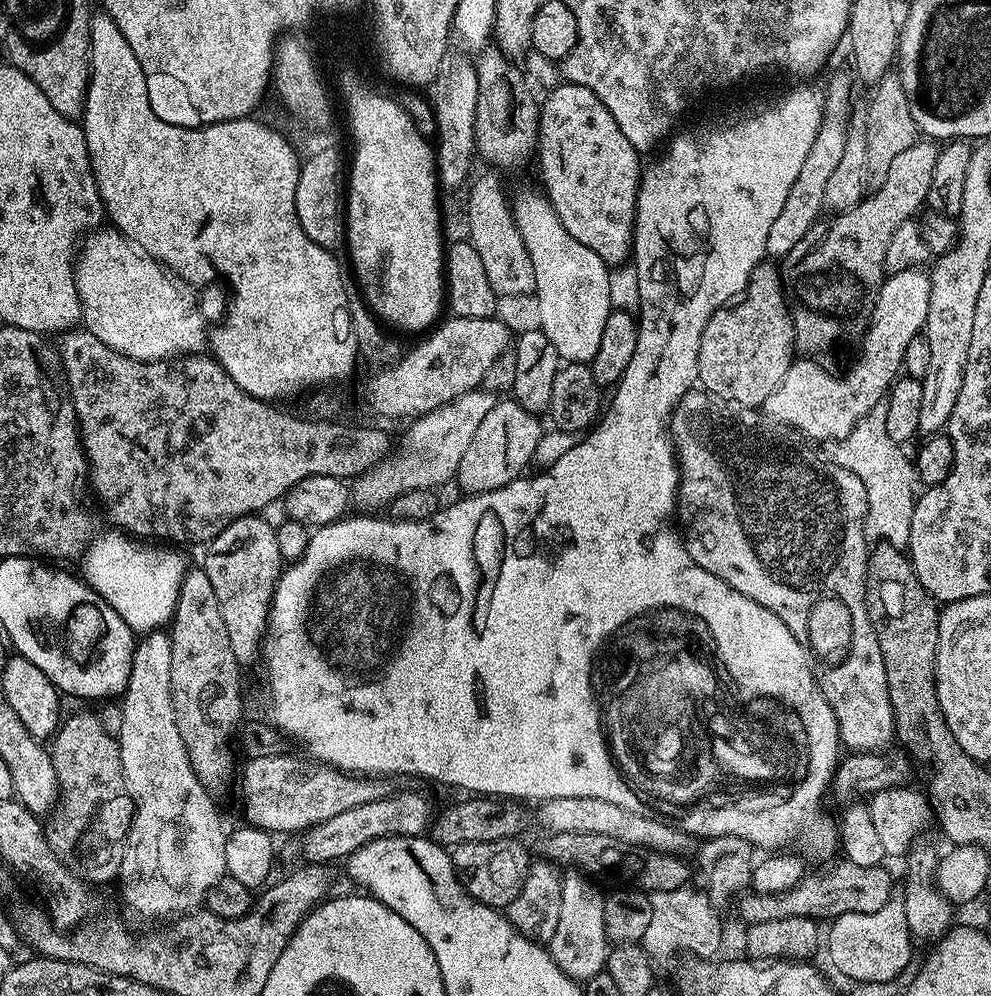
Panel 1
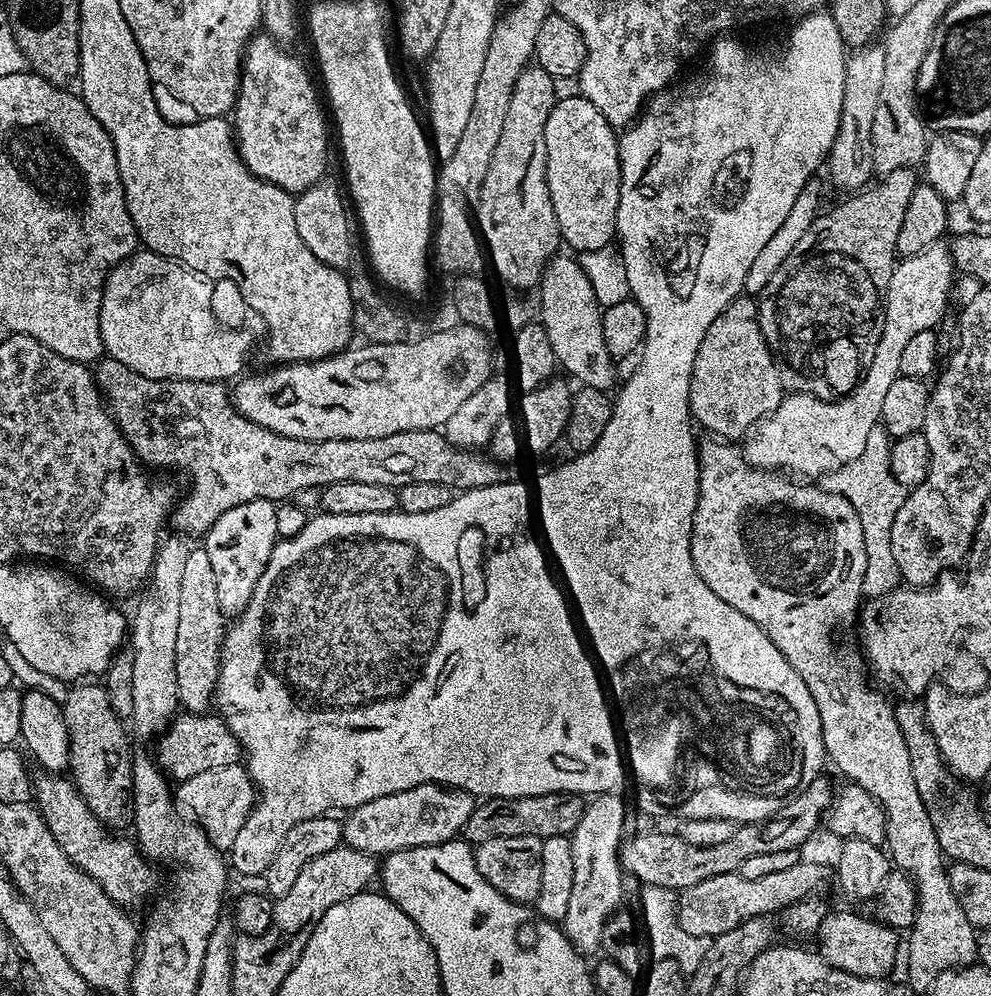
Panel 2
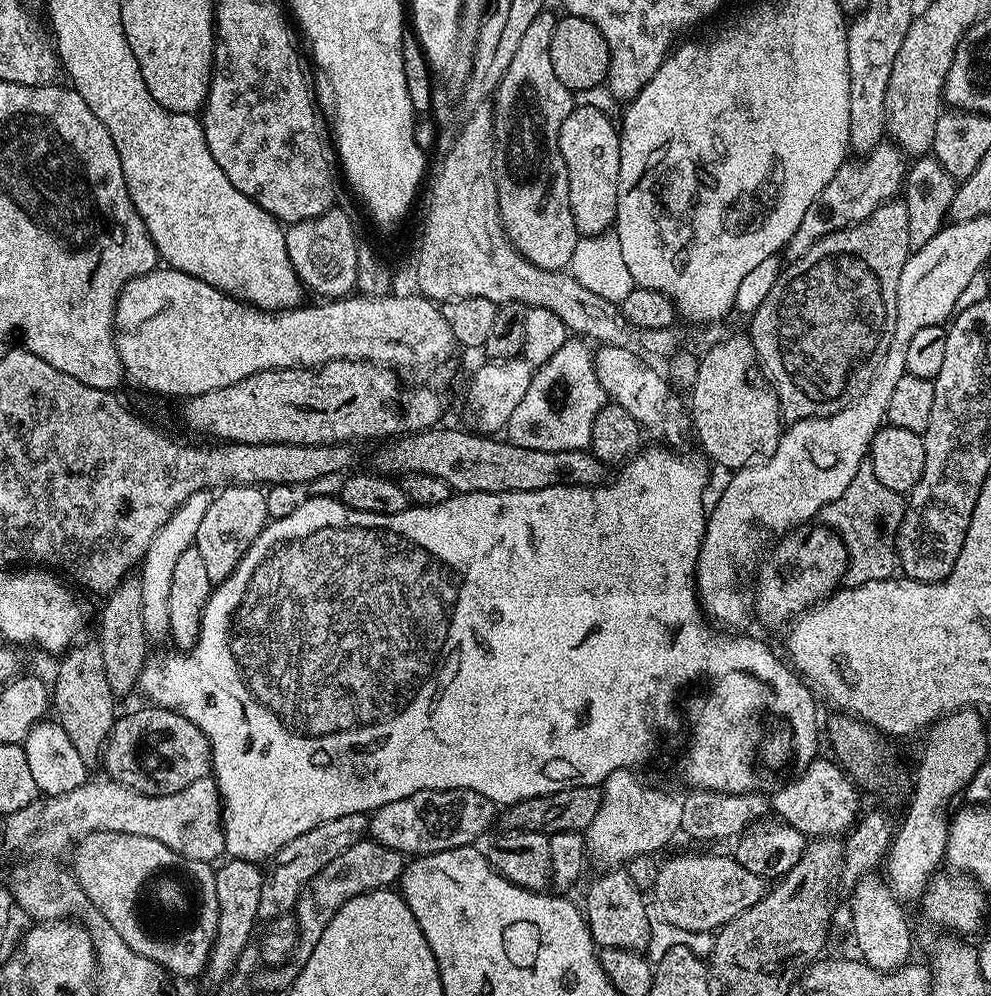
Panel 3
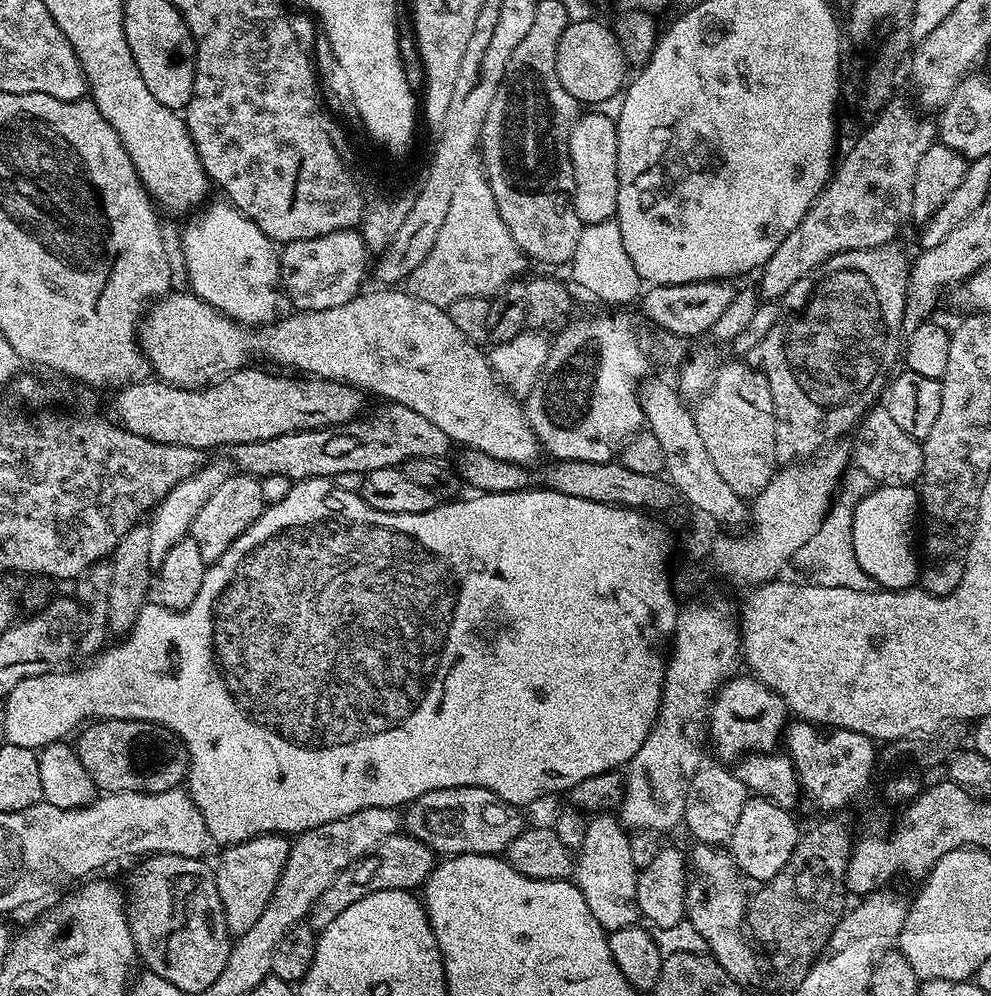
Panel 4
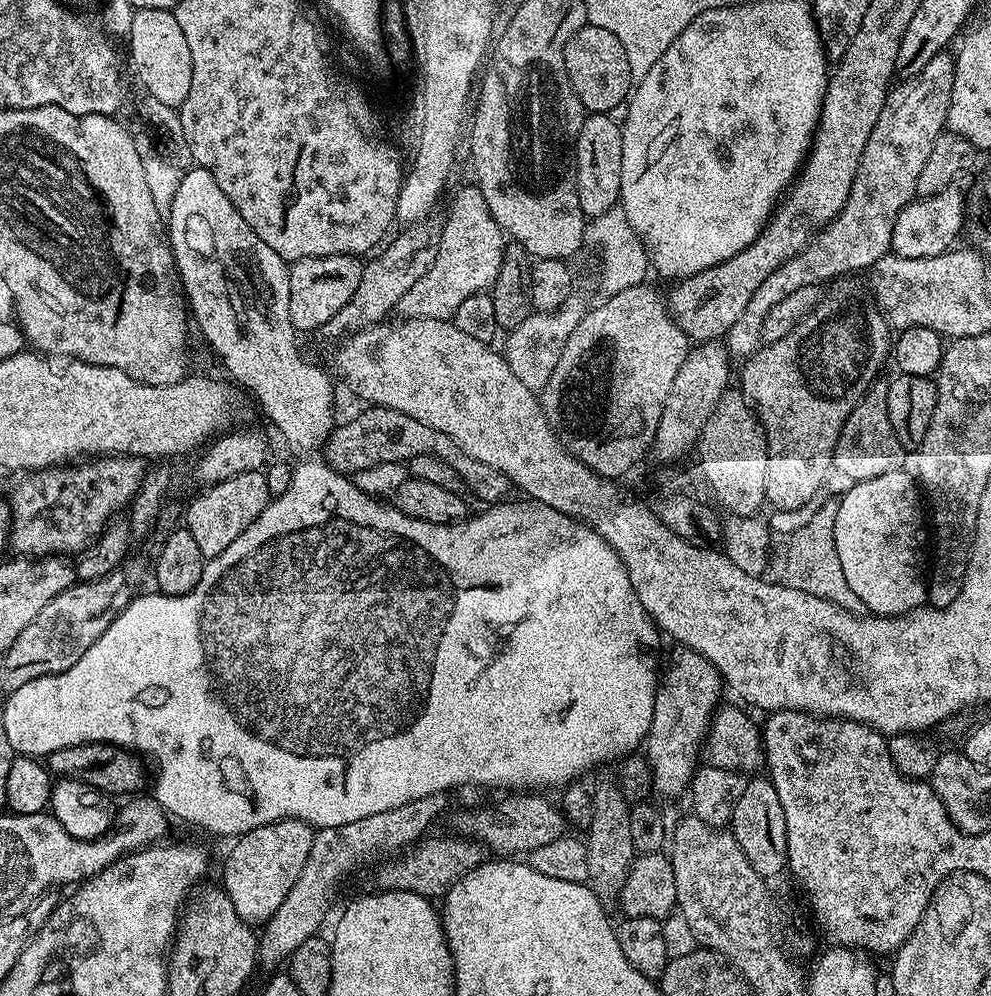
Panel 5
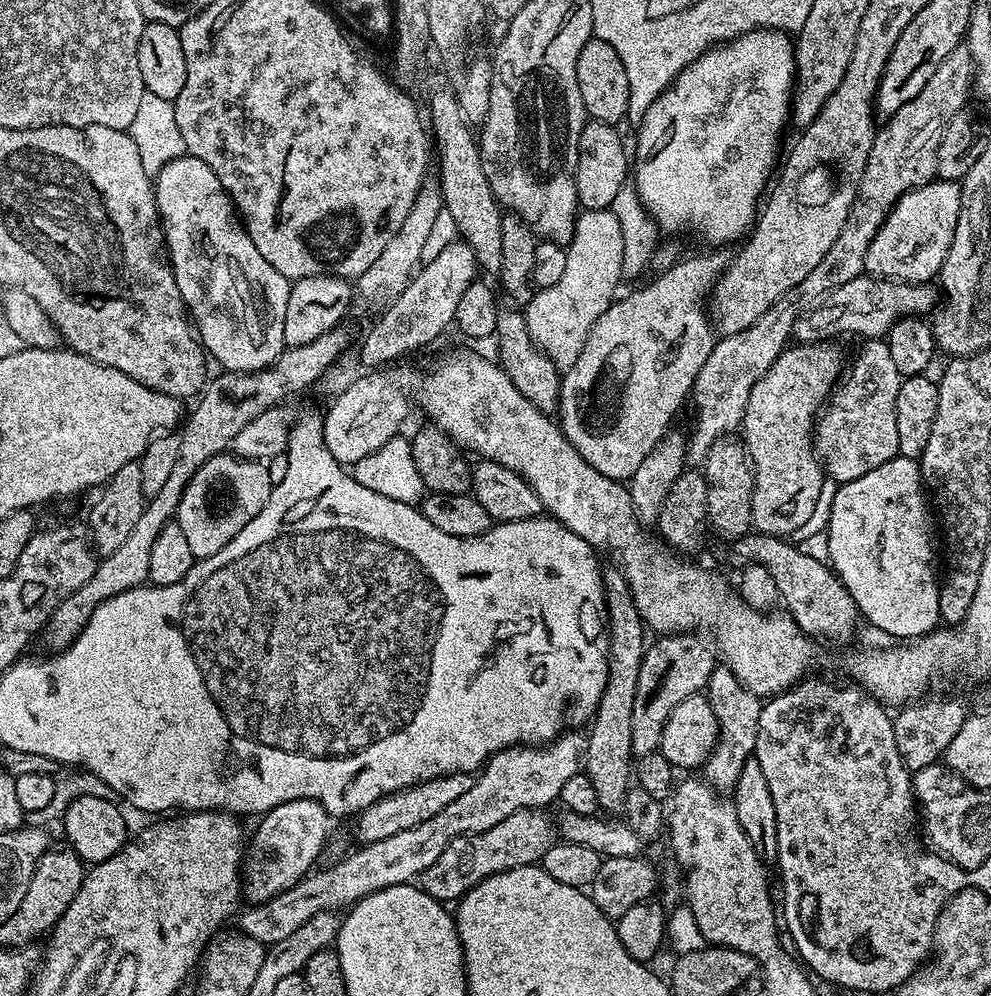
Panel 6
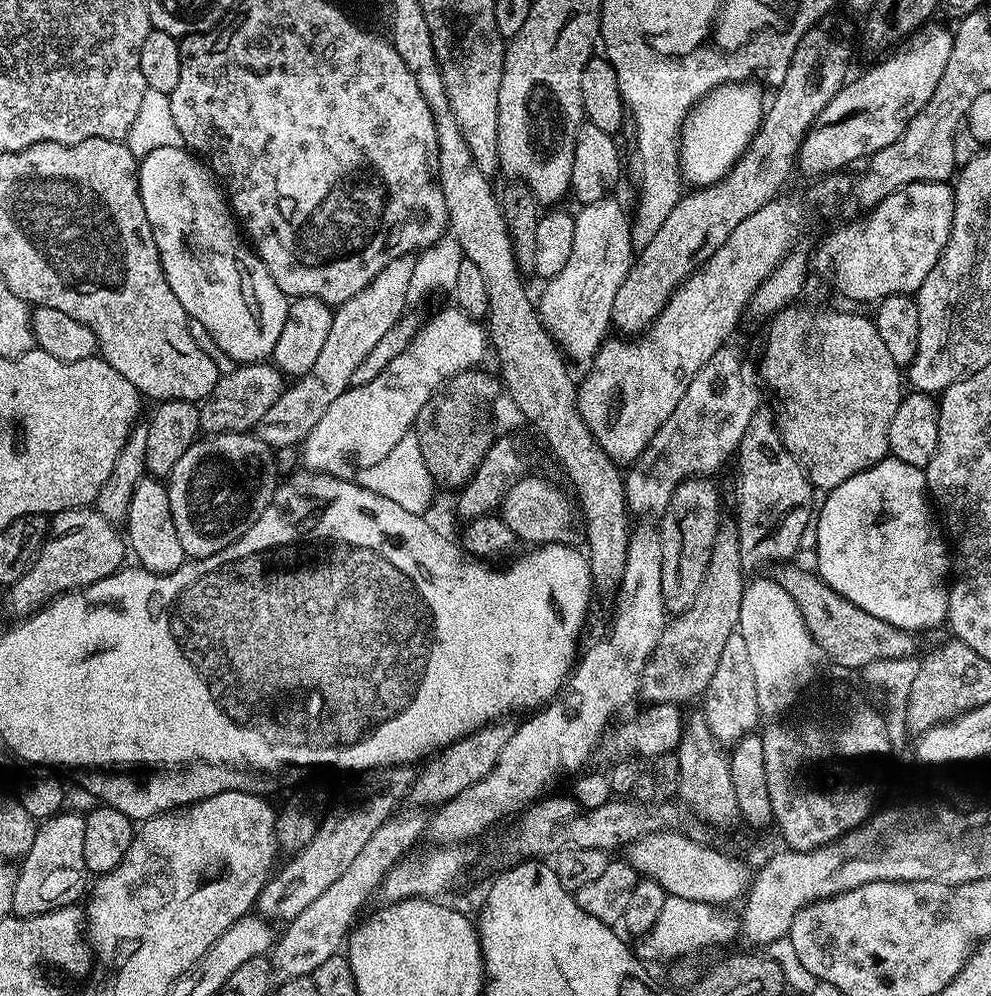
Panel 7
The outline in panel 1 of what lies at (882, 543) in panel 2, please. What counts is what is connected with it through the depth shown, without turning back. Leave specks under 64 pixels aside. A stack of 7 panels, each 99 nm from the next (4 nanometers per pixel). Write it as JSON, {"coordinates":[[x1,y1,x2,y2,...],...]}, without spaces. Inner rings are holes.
{"coordinates":[[883,402,874,406,870,414,866,414,856,423,854,430,839,441,840,448,834,455,835,463,850,470,858,478,862,478,862,486,866,486,868,514,866,528,877,541,893,544,895,548,907,549,910,538,910,518,916,505,918,495,918,477,914,460,908,456,905,445,894,442,890,434,886,434,886,406]]}

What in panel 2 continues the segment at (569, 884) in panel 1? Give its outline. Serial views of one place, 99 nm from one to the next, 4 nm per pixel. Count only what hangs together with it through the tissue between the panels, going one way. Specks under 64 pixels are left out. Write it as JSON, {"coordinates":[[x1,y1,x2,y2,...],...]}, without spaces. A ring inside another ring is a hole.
{"coordinates":[[600,794,593,800,596,801,593,804,591,801,585,807,582,818,570,837,572,841,572,885,568,891,566,914,562,921,565,938,581,954,589,954,588,952,594,950,596,952,600,948,604,923,621,907,619,906,620,895,624,892,625,880,620,866,620,846,626,839,624,823,628,820,628,812,624,809,625,801,616,794]]}

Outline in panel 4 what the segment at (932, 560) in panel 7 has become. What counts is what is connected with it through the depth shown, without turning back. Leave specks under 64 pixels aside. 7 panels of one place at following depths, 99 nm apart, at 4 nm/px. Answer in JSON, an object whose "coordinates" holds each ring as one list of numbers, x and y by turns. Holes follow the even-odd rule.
{"coordinates":[[873,487,853,512,853,544,857,562,873,585,884,590,910,588,918,580,918,513,920,497,915,487]]}

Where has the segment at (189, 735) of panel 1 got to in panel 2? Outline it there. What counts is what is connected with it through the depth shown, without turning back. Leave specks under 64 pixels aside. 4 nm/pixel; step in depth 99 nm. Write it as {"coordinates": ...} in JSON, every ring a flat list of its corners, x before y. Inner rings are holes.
{"coordinates":[[193,547,183,563,178,589,178,638,174,641,174,670,181,709,199,714,209,711,216,694,225,631,226,617,218,606,218,594,214,594,214,574,210,571,210,560,206,558,203,547]]}

